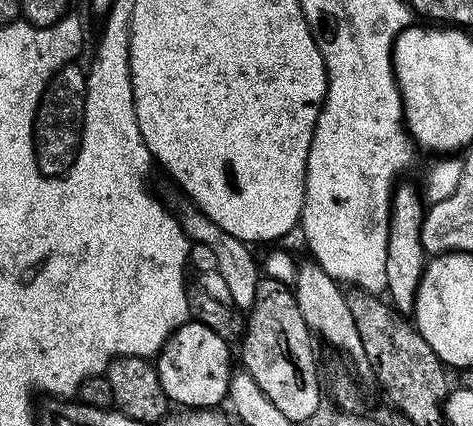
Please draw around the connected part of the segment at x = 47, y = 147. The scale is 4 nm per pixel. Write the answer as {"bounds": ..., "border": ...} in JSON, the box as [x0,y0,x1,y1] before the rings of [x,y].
{"bounds":[32,62,88,176],"border":[[[69,62],[64,65],[63,68],[60,68],[52,75],[52,79],[48,81],[46,87],[44,87],[44,93],[40,95],[40,104],[36,108],[36,118],[32,121],[32,145],[36,147],[36,165],[38,166],[38,170],[44,176],[63,176],[65,172],[68,171],[68,168],[71,164],[76,161],[76,156],[80,152],[80,145],[84,139],[84,103],[86,102],[86,82],[88,81],[88,77],[86,75],[85,69],[83,67],[79,68],[76,65],[76,62]]]}

